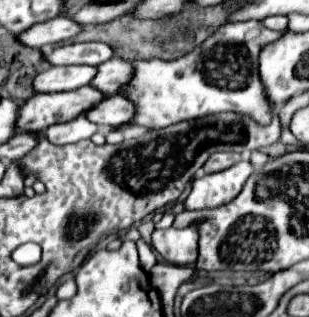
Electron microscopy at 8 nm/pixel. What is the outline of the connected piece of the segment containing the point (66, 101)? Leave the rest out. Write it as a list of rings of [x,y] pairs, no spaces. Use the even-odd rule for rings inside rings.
[[[82,86],[72,92],[34,94],[20,108],[20,128],[28,132],[44,132],[52,124],[74,120],[100,104],[108,94],[94,86]]]

